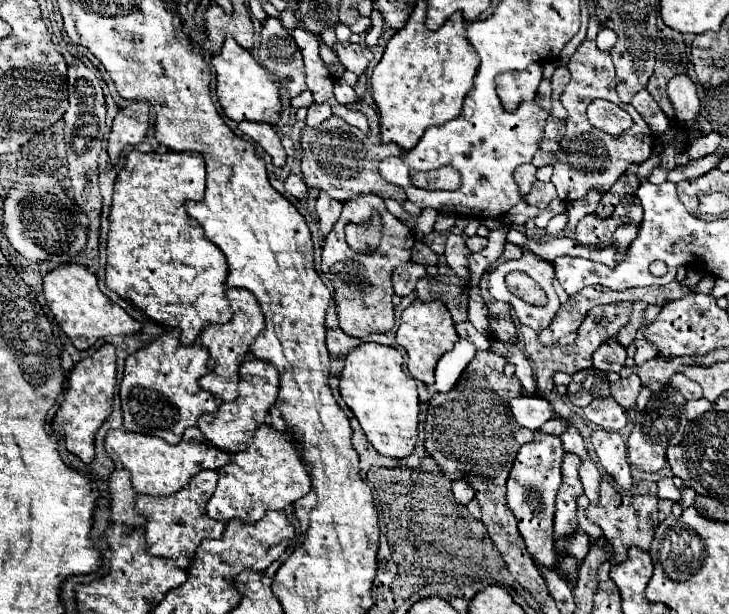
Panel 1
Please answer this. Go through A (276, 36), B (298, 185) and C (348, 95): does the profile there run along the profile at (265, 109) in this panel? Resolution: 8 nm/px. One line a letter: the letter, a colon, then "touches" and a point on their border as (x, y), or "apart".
A: touches (268, 72)
B: apart
C: apart

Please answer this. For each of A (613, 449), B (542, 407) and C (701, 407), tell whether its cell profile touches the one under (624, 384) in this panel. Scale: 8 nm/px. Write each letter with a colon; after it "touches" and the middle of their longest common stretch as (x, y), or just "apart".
A: apart
B: apart
C: apart

